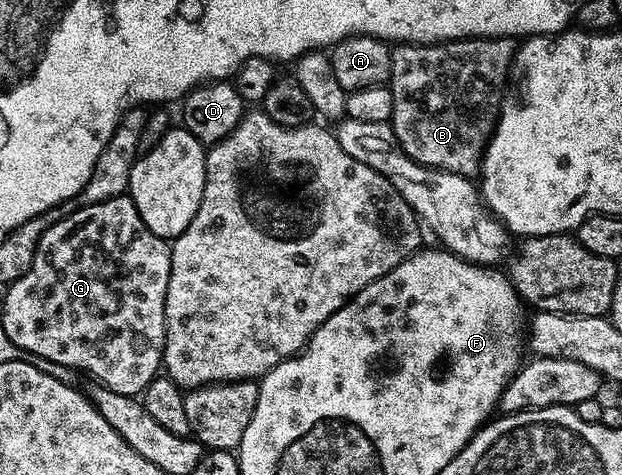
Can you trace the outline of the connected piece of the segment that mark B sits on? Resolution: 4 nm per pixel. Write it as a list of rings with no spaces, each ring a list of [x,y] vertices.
[[[474,37],[471,39],[455,39],[444,43],[426,45],[424,43],[403,43],[392,48],[391,73],[389,74],[388,86],[393,94],[393,117],[391,126],[397,144],[400,145],[407,157],[411,157],[416,163],[422,163],[424,167],[434,167],[439,171],[450,171],[456,175],[473,177],[480,172],[481,161],[485,157],[485,146],[493,137],[493,128],[497,125],[497,117],[506,94],[505,82],[510,82],[513,56],[515,54],[515,43],[509,37]]]

